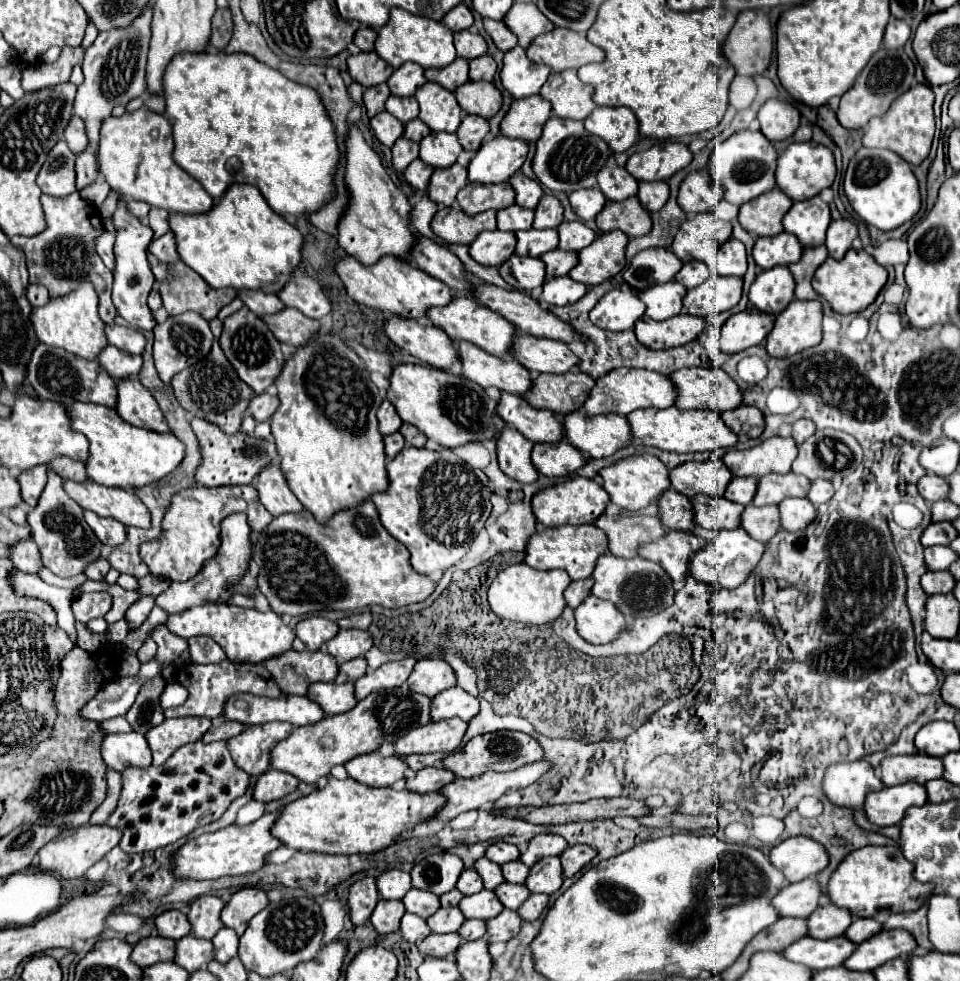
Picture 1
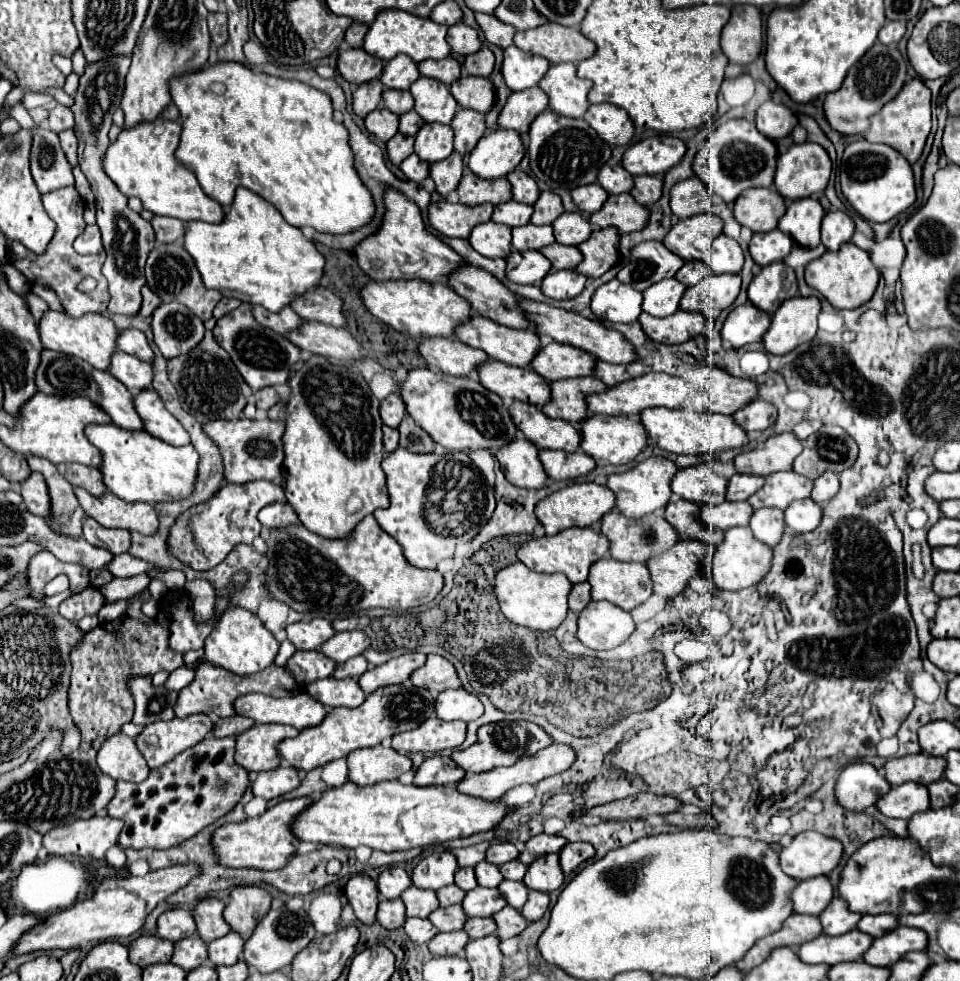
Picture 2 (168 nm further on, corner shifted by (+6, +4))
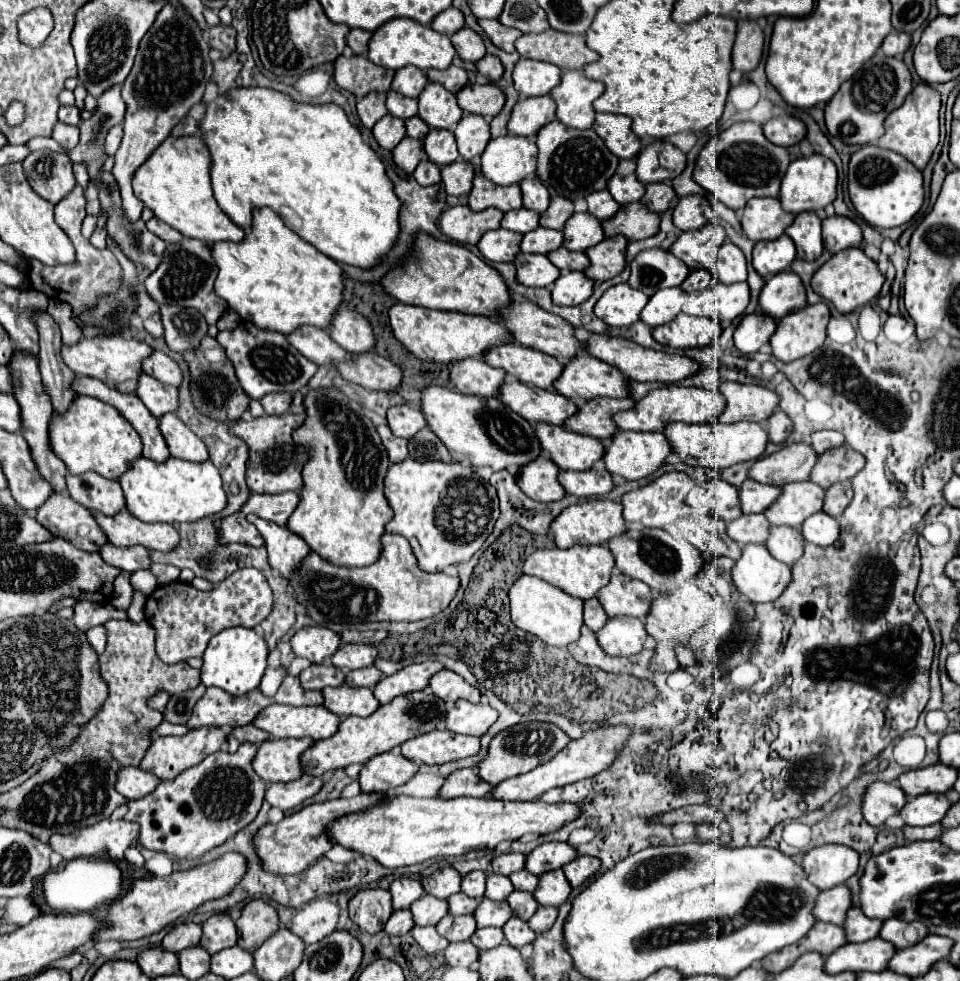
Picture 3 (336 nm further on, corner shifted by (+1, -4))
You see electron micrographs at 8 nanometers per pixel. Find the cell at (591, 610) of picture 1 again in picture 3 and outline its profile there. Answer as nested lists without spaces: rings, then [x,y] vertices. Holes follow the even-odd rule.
[[[618,616],[610,618],[602,630],[596,632],[598,644],[610,656],[632,656],[644,648],[648,632],[642,618]]]

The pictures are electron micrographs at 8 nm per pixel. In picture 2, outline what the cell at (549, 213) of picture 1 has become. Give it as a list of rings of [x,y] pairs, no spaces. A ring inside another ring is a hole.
[[[547,190],[547,192],[541,192],[541,196],[537,198],[537,204],[533,204],[531,222],[533,224],[551,224],[561,214],[563,214],[561,198],[557,194],[553,194],[551,190]]]

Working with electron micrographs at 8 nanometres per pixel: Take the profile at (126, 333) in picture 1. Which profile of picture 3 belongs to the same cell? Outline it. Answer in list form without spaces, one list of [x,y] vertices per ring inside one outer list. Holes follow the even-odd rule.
[[[154,352],[150,358],[144,360],[144,372],[160,380],[162,384],[180,386],[182,384],[182,370],[180,366],[164,352]]]

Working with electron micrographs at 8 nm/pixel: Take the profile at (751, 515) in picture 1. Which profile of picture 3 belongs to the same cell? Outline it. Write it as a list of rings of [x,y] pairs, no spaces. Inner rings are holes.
[[[772,526],[770,528],[770,536],[768,536],[768,542],[766,542],[766,548],[770,550],[770,554],[792,566],[794,560],[798,560],[804,552],[804,536],[798,528],[790,528],[790,526]]]

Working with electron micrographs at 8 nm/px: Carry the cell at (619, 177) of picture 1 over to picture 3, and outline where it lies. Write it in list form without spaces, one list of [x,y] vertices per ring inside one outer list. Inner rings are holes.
[[[614,174],[608,182],[608,190],[610,194],[614,196],[614,200],[618,204],[630,204],[630,202],[638,202],[644,192],[646,192],[646,186],[636,178],[636,174]]]

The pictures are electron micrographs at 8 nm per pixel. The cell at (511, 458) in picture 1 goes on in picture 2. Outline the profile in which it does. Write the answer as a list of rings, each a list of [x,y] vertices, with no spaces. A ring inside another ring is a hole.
[[[527,438],[511,440],[495,452],[505,478],[521,488],[543,488],[547,474],[537,458],[537,448]]]

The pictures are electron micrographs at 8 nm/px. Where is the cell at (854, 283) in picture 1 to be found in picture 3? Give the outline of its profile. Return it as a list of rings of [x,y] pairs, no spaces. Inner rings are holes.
[[[846,248],[836,252],[812,278],[812,290],[832,302],[838,312],[848,314],[864,304],[870,304],[884,284],[884,276],[878,270],[876,262],[870,260],[860,248]]]

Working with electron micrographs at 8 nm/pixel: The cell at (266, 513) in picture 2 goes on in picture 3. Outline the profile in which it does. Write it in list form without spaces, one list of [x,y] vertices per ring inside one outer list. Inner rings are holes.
[[[254,518],[252,522],[258,526],[262,538],[266,540],[270,568],[278,570],[284,580],[292,580],[294,572],[302,566],[302,560],[310,552],[306,542],[300,536],[292,534],[288,528],[272,524],[268,520]]]

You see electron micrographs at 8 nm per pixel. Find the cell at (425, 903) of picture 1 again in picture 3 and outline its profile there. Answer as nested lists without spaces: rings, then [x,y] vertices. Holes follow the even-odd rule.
[[[424,894],[410,906],[410,910],[418,926],[436,926],[448,914],[448,900]]]

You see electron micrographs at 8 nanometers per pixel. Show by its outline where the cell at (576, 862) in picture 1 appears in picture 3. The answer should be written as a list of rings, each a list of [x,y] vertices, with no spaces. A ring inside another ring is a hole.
[[[578,856],[570,864],[566,864],[562,870],[564,870],[568,882],[572,884],[572,888],[578,888],[590,876],[594,876],[600,870],[600,860],[598,858],[590,858],[590,856]]]

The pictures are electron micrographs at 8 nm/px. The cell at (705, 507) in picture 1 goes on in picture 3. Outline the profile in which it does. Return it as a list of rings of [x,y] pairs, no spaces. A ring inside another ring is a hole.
[[[744,514],[728,524],[728,536],[738,544],[766,544],[770,522],[764,514]]]

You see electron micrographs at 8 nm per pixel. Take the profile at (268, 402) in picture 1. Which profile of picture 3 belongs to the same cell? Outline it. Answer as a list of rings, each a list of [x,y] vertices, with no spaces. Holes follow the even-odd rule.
[[[276,392],[276,394],[266,394],[262,400],[262,406],[266,410],[266,414],[286,414],[290,410],[292,404],[292,394],[290,392]]]

